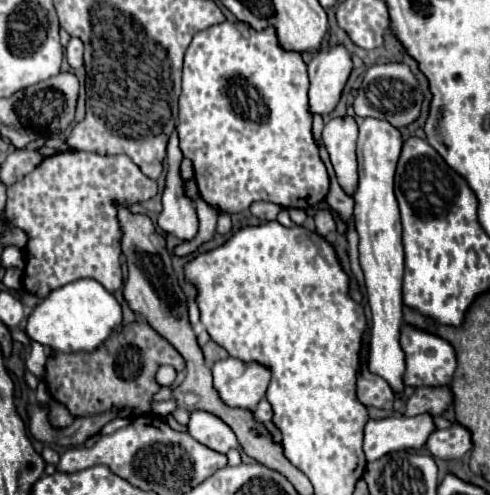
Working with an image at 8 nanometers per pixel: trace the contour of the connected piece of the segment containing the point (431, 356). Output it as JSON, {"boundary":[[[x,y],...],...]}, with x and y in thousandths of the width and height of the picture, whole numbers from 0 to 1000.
{"boundary":[[[824,655],[816,667],[816,699],[829,715],[829,747],[824,747],[824,780],[914,780],[922,772],[931,747],[931,715],[927,703],[898,679],[853,667],[837,655]]]}

